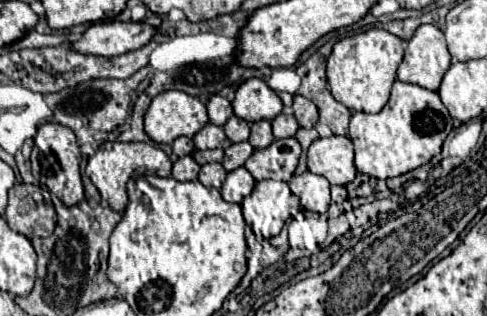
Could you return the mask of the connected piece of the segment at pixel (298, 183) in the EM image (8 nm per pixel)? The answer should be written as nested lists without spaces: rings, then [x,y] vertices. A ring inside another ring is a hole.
[[[305,171],[301,175],[293,175],[289,181],[291,193],[299,197],[303,210],[323,214],[327,211],[331,197],[329,197],[329,181],[321,175]]]

